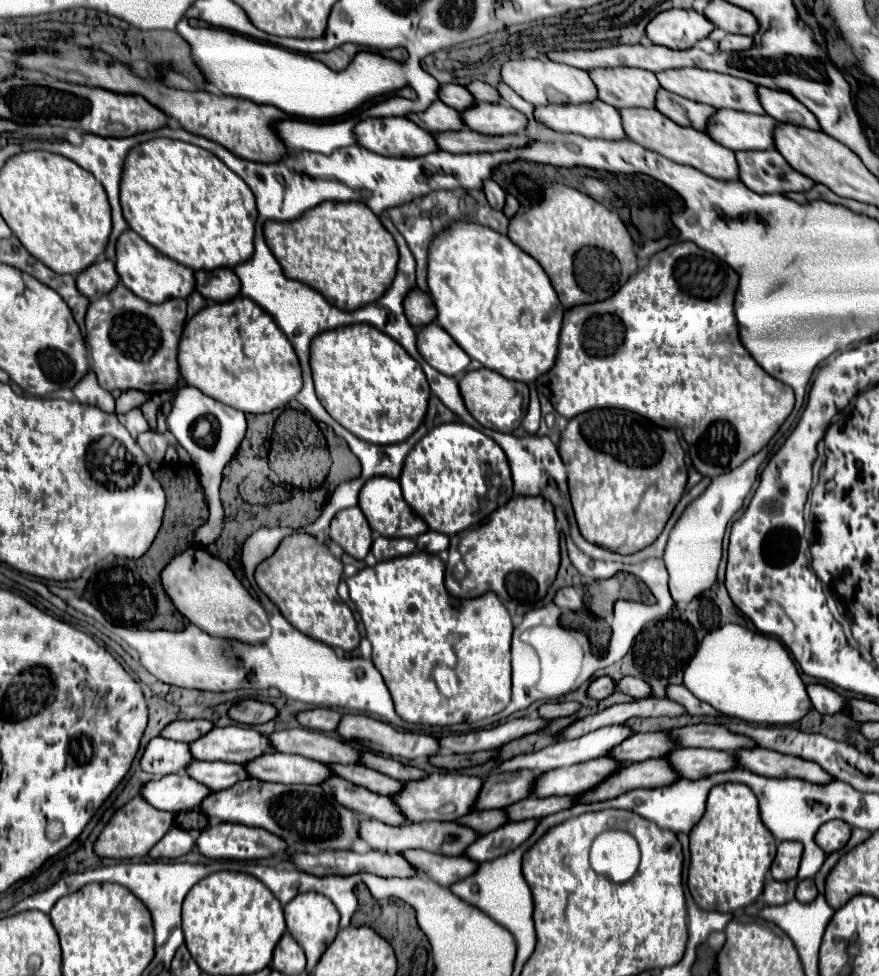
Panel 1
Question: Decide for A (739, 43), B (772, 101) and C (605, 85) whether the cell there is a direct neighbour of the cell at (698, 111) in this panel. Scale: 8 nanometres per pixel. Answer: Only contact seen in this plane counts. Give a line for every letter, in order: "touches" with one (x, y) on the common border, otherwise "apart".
A: apart
B: apart
C: touches (656, 97)

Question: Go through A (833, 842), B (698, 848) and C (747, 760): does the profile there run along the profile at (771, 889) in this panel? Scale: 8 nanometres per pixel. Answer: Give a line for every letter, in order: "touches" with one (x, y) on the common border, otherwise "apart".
A: apart
B: touches (763, 886)
C: apart

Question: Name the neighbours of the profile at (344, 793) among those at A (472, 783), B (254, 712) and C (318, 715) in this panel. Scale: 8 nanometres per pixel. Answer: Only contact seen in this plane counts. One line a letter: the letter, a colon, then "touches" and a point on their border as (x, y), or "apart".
A: touches (400, 808)
B: apart
C: apart

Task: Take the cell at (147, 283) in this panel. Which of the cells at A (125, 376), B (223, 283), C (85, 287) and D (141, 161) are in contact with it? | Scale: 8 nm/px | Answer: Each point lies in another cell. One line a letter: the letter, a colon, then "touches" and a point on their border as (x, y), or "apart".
A: touches (147, 300)
B: touches (195, 280)
C: touches (117, 271)
D: touches (160, 250)

